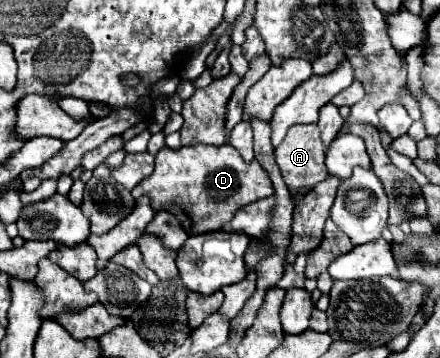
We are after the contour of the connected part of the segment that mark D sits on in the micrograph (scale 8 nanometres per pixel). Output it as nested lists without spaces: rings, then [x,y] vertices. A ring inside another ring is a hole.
[[[193,144],[183,146],[181,150],[159,150],[159,154],[155,156],[155,172],[149,178],[141,180],[131,190],[131,194],[135,198],[147,196],[155,212],[167,210],[175,214],[183,230],[193,236],[219,230],[221,224],[229,222],[229,218],[233,218],[233,214],[241,206],[271,196],[273,186],[257,160],[247,164],[229,144]],[[187,204],[191,214],[187,214]]]

